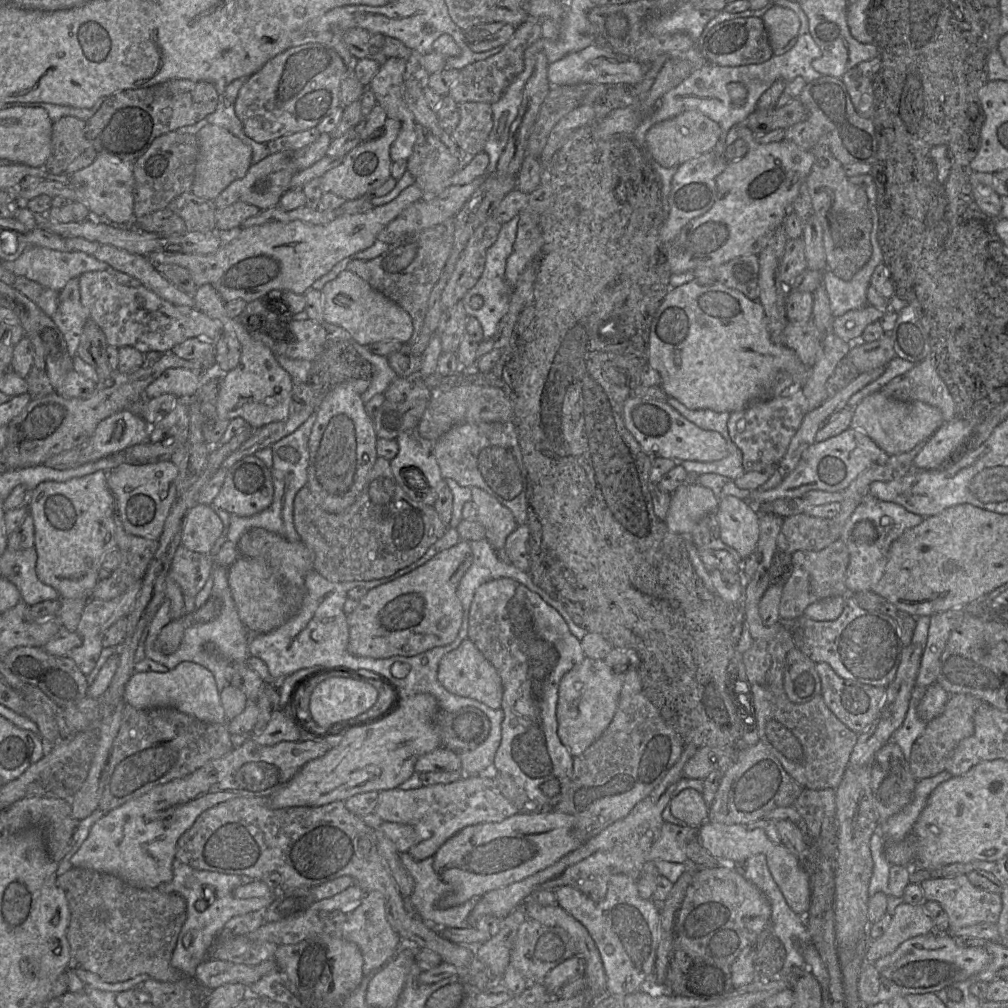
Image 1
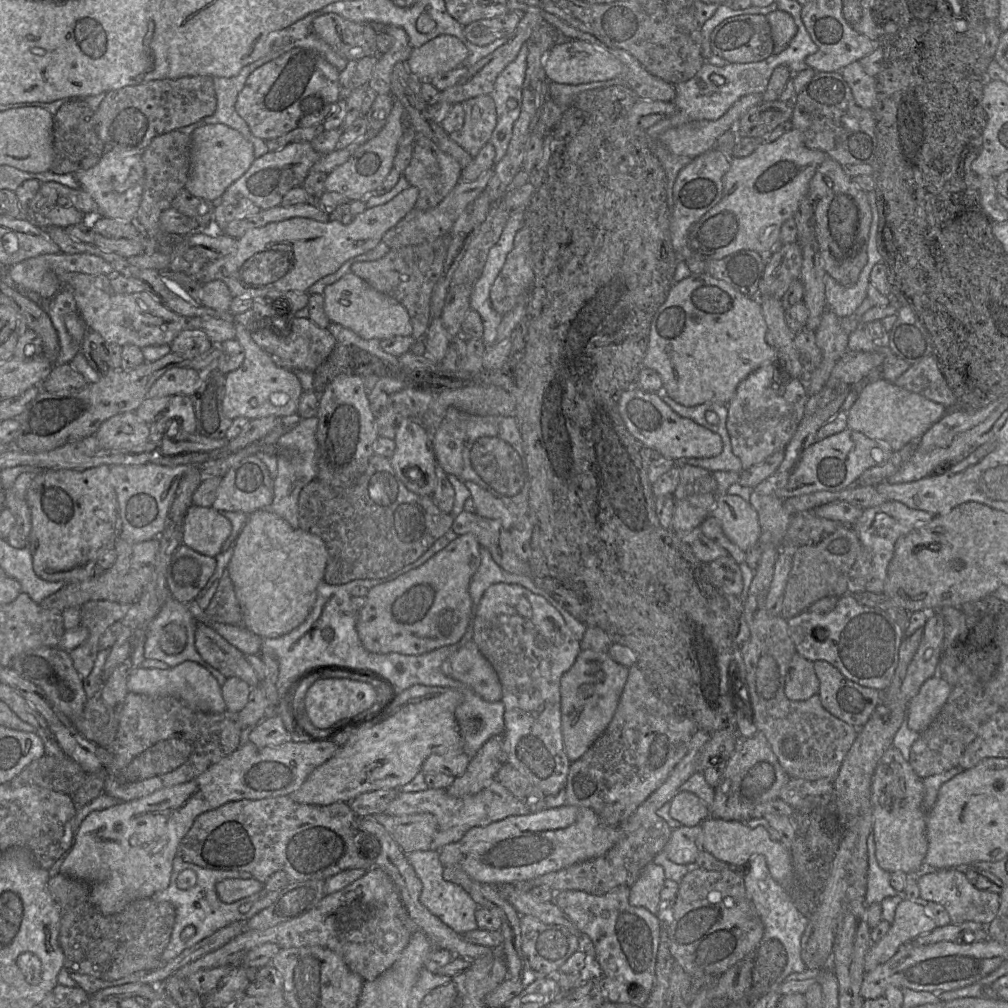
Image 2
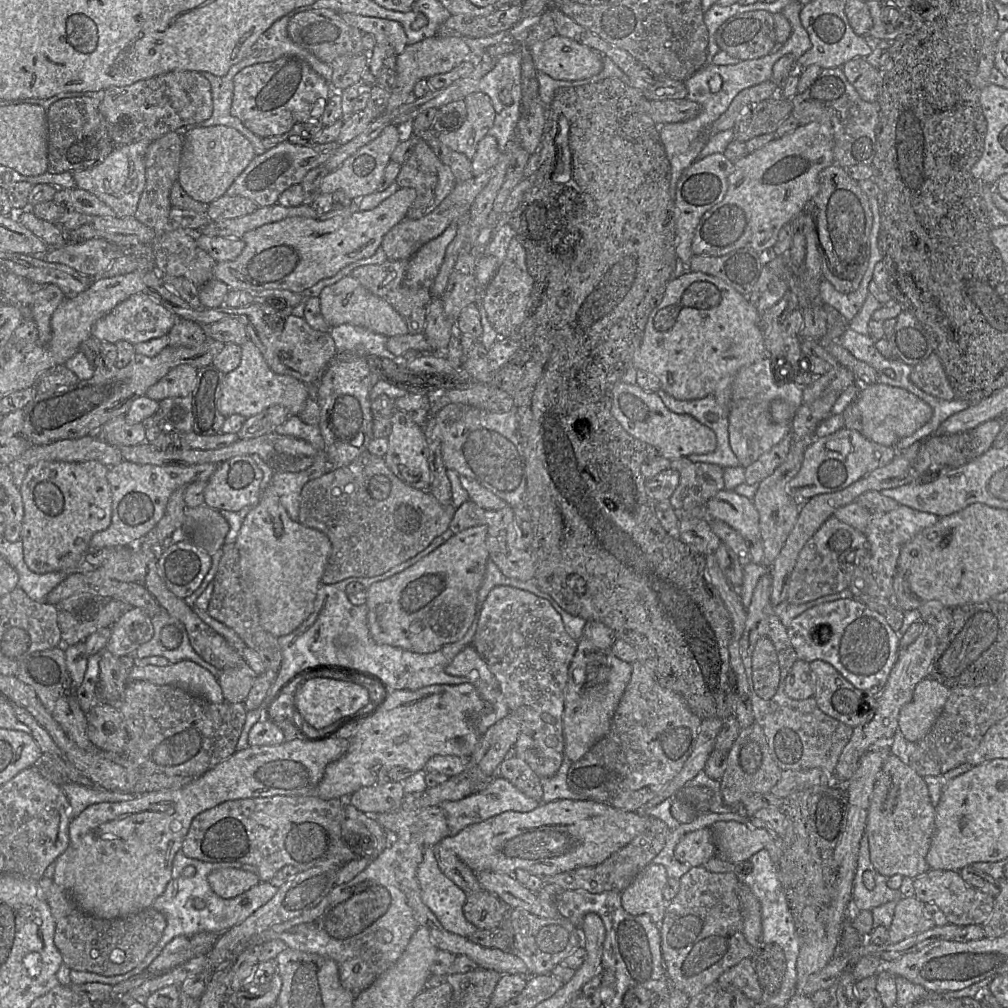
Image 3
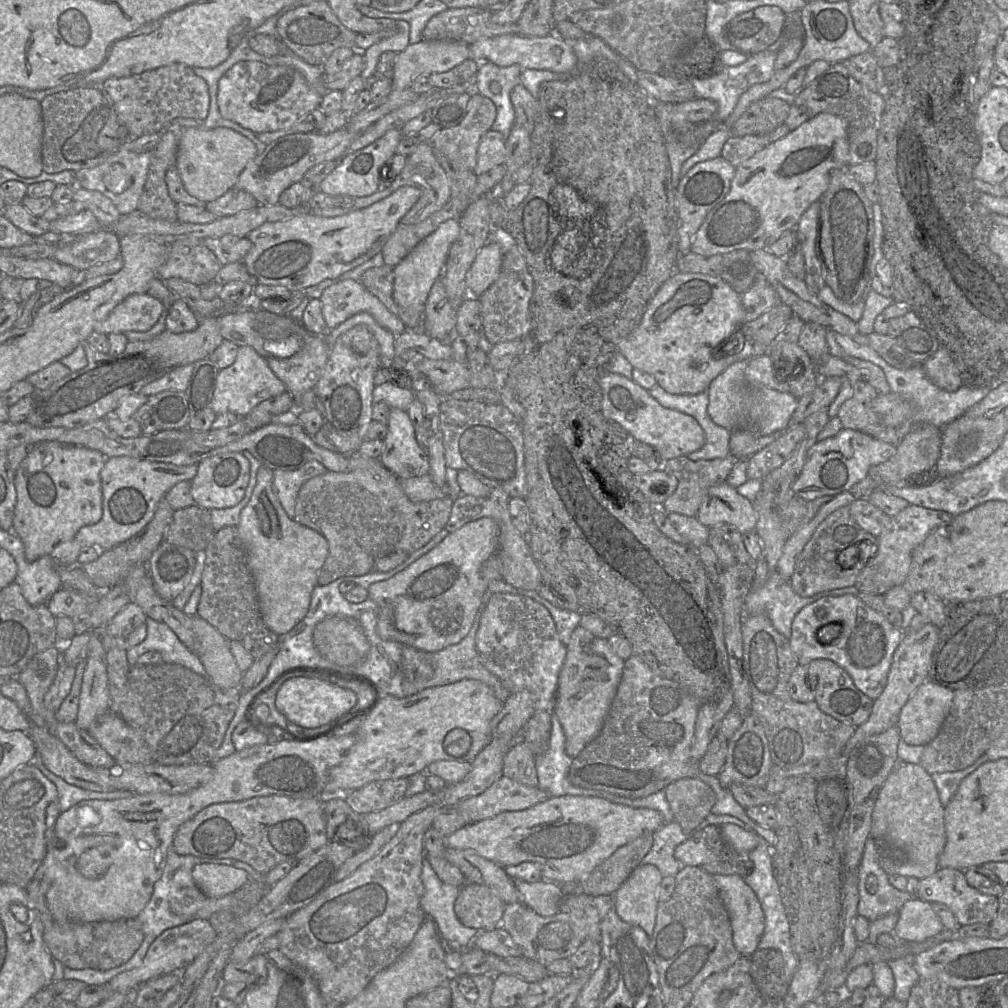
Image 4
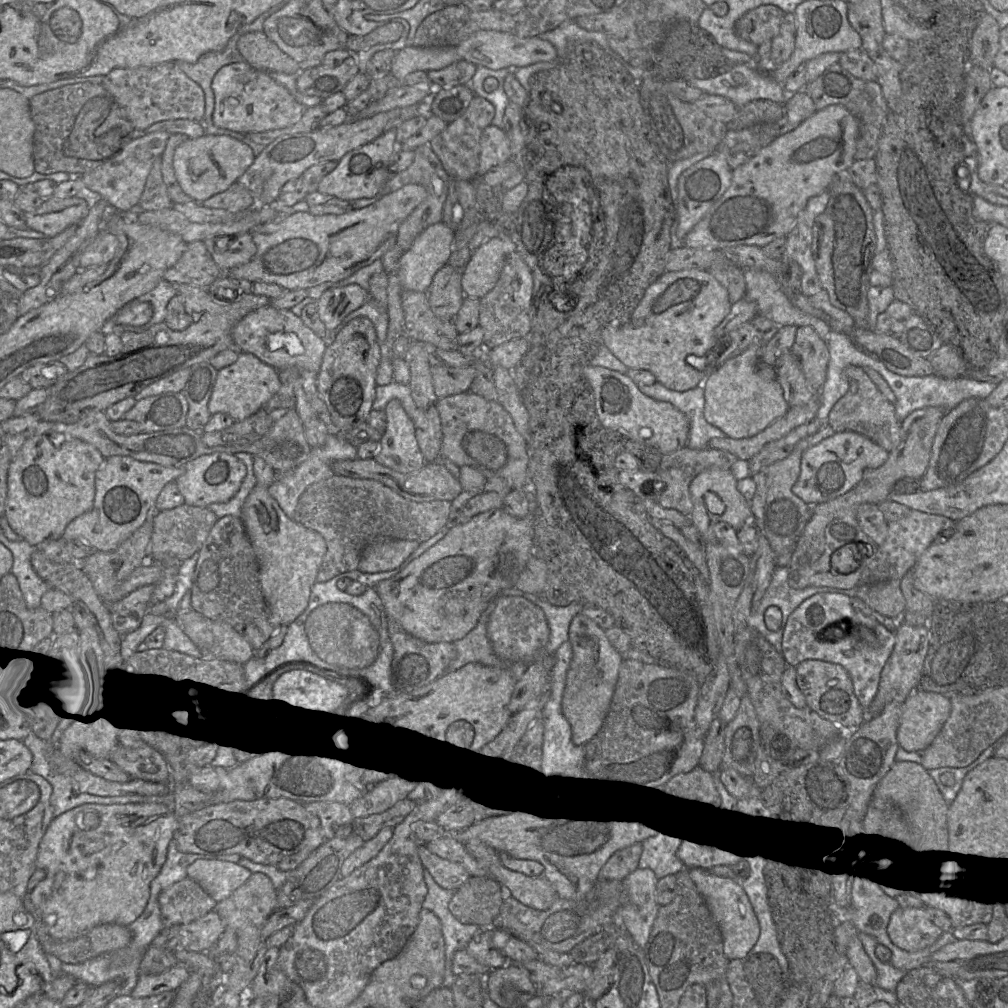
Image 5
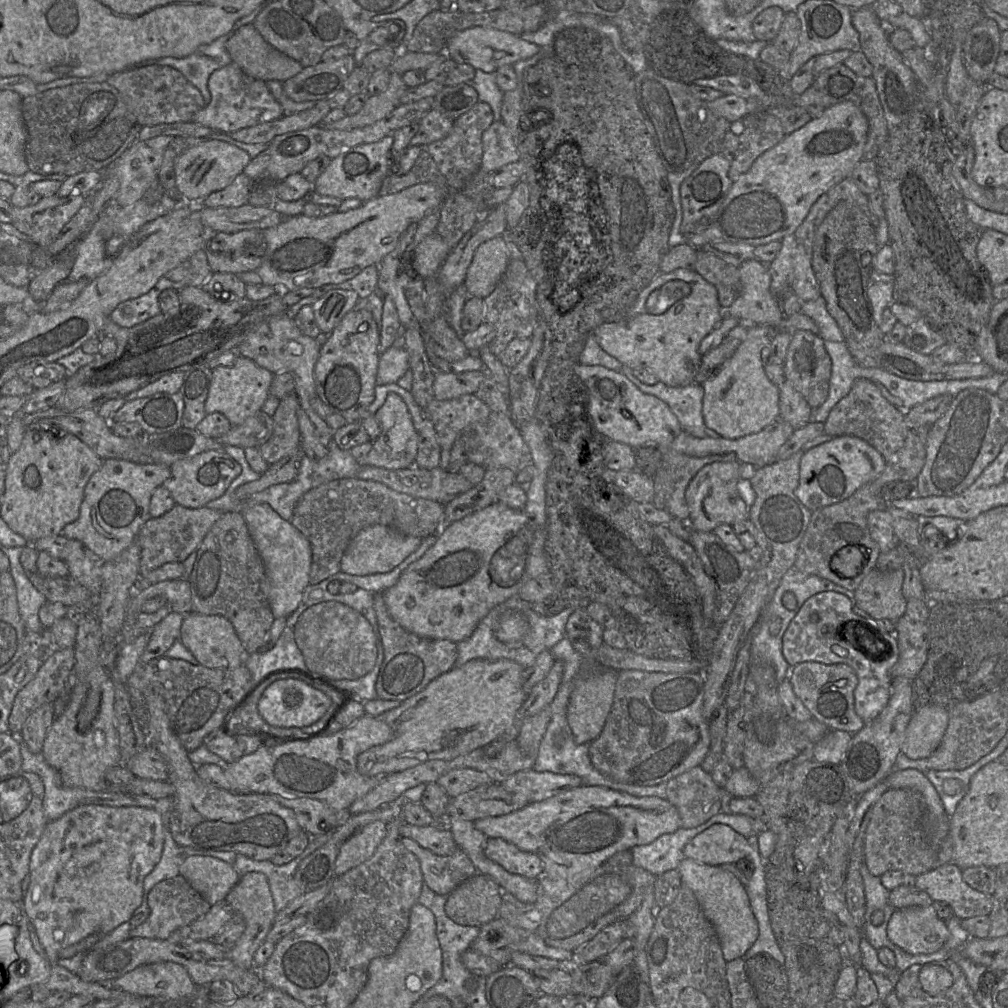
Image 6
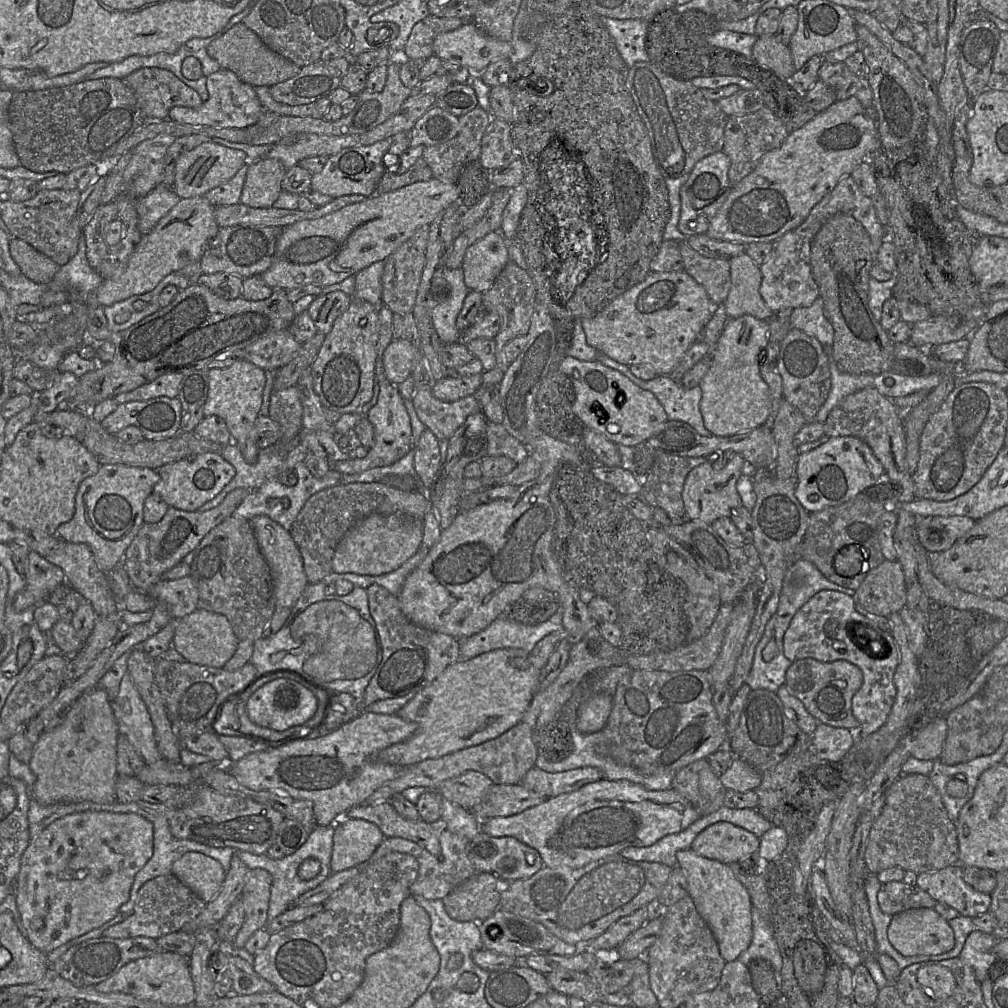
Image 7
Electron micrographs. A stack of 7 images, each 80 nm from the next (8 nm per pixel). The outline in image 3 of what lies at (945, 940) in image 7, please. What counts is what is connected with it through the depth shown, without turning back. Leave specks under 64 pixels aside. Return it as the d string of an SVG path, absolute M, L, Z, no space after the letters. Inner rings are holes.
M902 897L896 905L892 924L888 928L888 943L899 943L935 926L922 901L916 897Z

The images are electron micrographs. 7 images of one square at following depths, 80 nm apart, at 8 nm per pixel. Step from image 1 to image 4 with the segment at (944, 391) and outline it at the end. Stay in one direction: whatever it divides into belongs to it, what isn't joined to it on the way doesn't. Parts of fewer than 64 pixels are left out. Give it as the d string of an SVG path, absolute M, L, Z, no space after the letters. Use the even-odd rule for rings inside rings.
M941 345L921 367L931 383L942 390L954 392L962 385L960 372L950 352Z

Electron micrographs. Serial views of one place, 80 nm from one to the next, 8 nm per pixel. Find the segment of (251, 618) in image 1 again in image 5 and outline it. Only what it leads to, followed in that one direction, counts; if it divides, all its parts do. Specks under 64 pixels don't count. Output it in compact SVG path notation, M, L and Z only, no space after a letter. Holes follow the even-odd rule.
M253 456L253 471L256 485L244 502L241 519L260 565L260 588L268 606L270 622L275 627L287 627L308 605L311 588L315 583L327 546L321 534L288 518L277 501L269 494L268 488L276 478L273 468L261 457Z

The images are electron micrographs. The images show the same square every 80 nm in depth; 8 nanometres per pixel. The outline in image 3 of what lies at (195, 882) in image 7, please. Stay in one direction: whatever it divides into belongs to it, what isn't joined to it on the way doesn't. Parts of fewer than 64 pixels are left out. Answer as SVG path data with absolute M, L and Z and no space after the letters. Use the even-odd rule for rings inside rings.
M232 867L212 871L207 880L212 891L224 899L234 898L260 882L255 873Z

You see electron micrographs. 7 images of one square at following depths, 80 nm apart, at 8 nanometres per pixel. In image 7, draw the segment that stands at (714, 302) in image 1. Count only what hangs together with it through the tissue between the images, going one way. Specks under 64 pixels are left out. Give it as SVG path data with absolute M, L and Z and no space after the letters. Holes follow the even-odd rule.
M650 272L645 280L617 297L596 316L582 319L582 327L587 343L600 354L627 366L647 365L658 375L670 376L688 349L702 339L714 307L704 287L687 272Z

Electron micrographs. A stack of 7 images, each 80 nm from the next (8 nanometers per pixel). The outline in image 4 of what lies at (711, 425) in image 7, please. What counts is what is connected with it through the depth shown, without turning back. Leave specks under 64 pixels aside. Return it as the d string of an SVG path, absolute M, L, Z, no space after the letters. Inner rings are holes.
M748 361L730 365L710 384L707 392L709 404L707 412L712 421L733 432L737 429L750 429L757 435L770 435L786 430L798 406L797 399L790 393L768 388L749 388L745 380Z

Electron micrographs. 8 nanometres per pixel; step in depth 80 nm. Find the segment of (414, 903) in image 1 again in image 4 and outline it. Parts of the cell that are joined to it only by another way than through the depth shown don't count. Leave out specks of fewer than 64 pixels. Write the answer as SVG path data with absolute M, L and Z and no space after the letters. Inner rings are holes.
M423 859L421 879L424 891L420 905L427 917L435 922L442 942L448 950L462 951L474 945L474 939L480 932L473 927L463 925L454 912L454 902L459 894L460 887L442 882L427 859Z

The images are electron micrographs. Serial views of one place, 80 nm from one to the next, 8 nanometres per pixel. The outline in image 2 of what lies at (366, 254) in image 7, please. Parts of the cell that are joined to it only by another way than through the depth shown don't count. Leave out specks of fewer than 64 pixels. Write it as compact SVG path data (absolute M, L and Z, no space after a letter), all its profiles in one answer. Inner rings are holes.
M410 186L383 205L368 208L357 214L349 224L339 221L318 222L308 218L291 218L248 230L237 239L236 249L221 258L209 260L199 273L203 284L212 280L224 282L232 297L263 298L270 291L294 291L307 293L310 286L325 276L335 273L346 261L375 248L383 235L404 218L414 207L417 188Z

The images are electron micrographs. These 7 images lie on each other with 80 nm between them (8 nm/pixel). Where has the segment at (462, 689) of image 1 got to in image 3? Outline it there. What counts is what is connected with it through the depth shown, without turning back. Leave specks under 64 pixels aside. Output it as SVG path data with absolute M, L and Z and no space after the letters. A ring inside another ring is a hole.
M472 644L463 648L445 671L453 676L479 678L491 687L498 687L497 679Z

